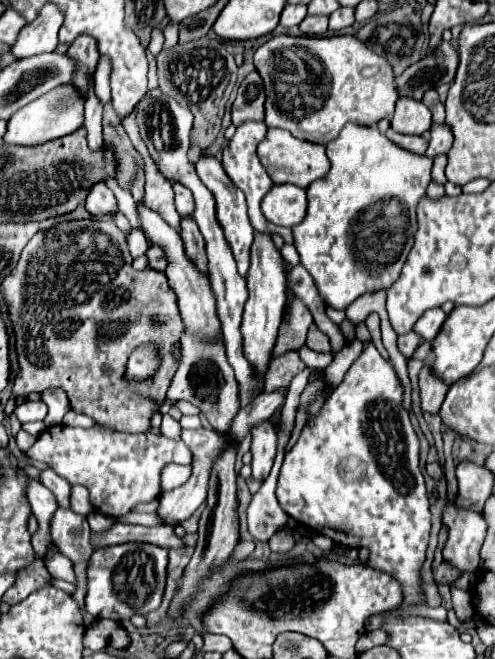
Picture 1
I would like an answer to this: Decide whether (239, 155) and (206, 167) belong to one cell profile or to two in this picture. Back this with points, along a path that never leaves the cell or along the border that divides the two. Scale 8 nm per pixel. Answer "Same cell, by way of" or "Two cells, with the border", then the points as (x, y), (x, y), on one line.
Two cells, with the border (221, 162), (226, 174), (245, 194), (249, 221), (255, 231)

